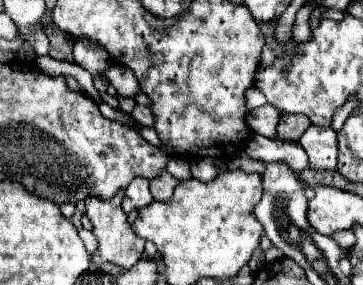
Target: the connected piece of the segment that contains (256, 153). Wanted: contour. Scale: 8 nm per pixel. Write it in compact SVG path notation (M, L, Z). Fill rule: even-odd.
M253 133L253 137L249 137L245 141L243 149L255 161L263 161L263 163L281 161L281 163L289 165L295 173L301 173L309 165L307 163L307 153L301 149L299 143L275 141L275 139L259 137L257 133Z

